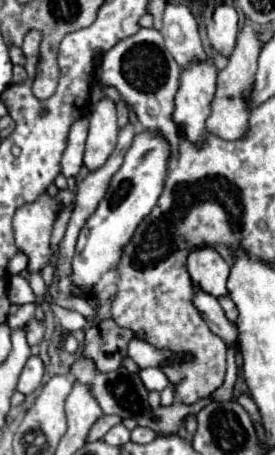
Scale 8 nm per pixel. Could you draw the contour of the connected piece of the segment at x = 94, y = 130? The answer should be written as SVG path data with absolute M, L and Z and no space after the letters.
M103 97L97 101L89 113L89 135L83 155L83 165L87 171L97 171L105 165L109 155L113 153L117 145L117 115L115 115L115 103L109 97Z

